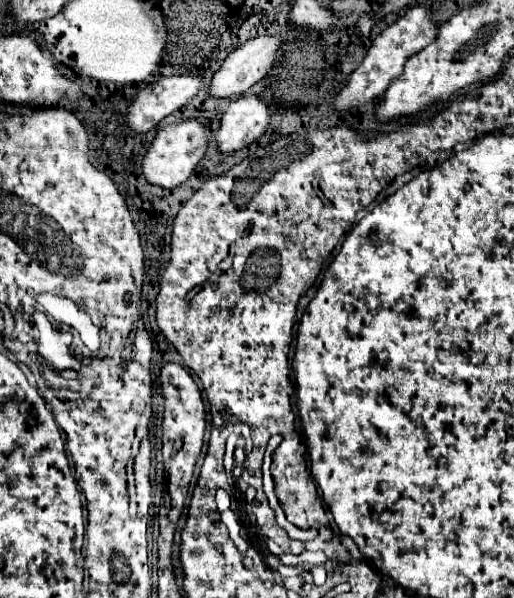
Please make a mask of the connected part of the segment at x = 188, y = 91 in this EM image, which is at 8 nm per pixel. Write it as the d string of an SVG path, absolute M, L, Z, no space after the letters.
M187 73L159 79L137 93L127 109L127 123L137 133L147 133L161 119L185 107L203 87L203 75Z

